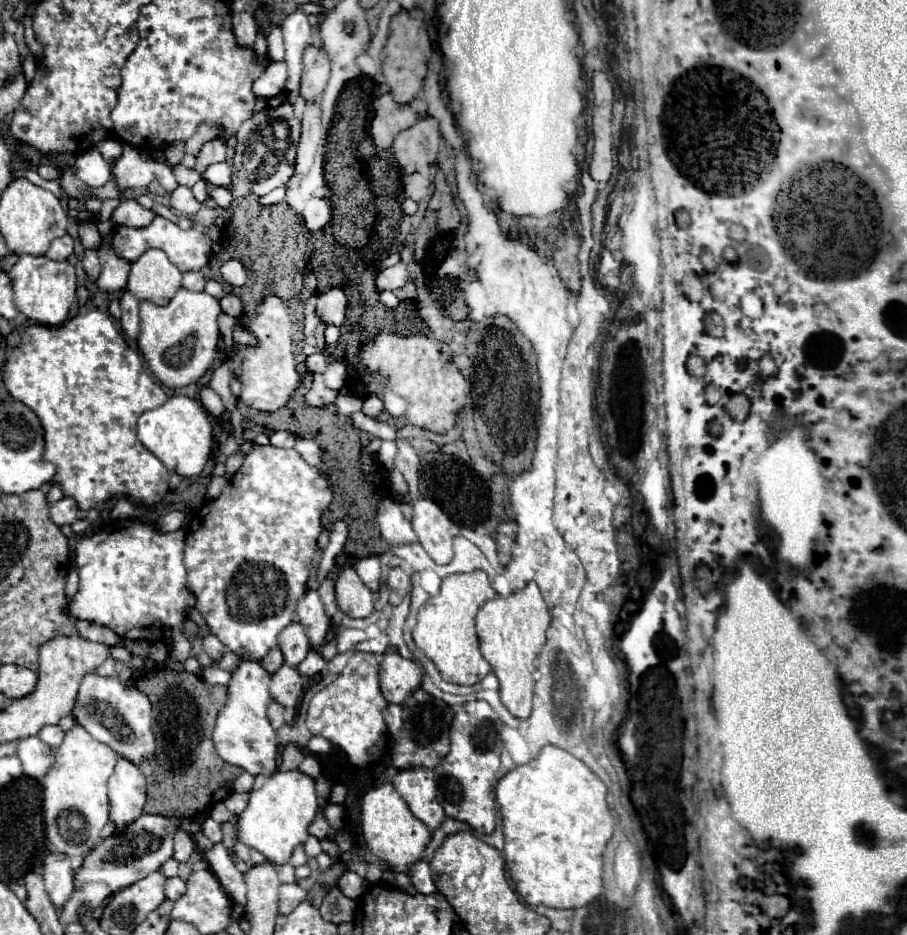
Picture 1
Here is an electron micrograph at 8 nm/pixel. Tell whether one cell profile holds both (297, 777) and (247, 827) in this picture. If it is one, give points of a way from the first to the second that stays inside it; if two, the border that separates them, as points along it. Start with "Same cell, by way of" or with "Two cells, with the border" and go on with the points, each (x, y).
Same cell, by way of (254, 827)

